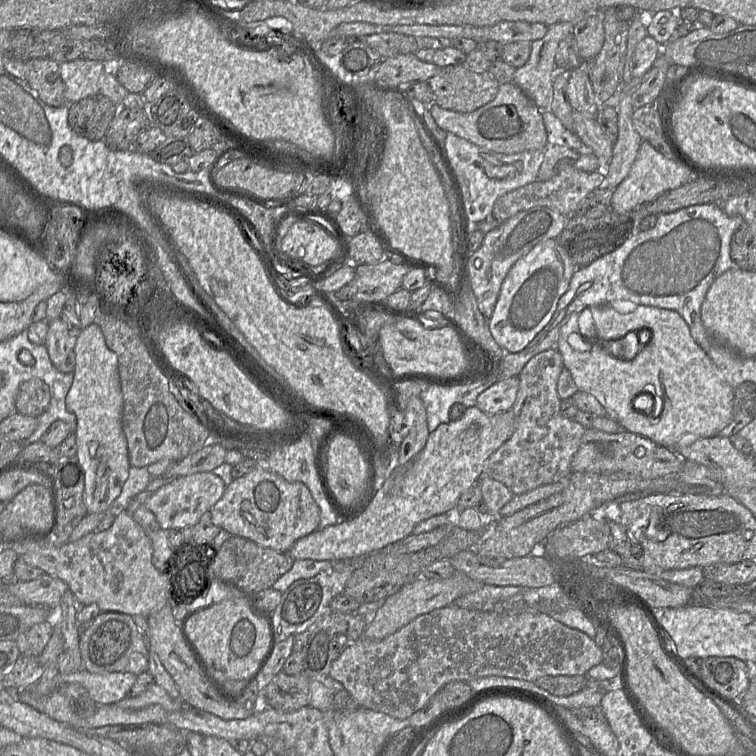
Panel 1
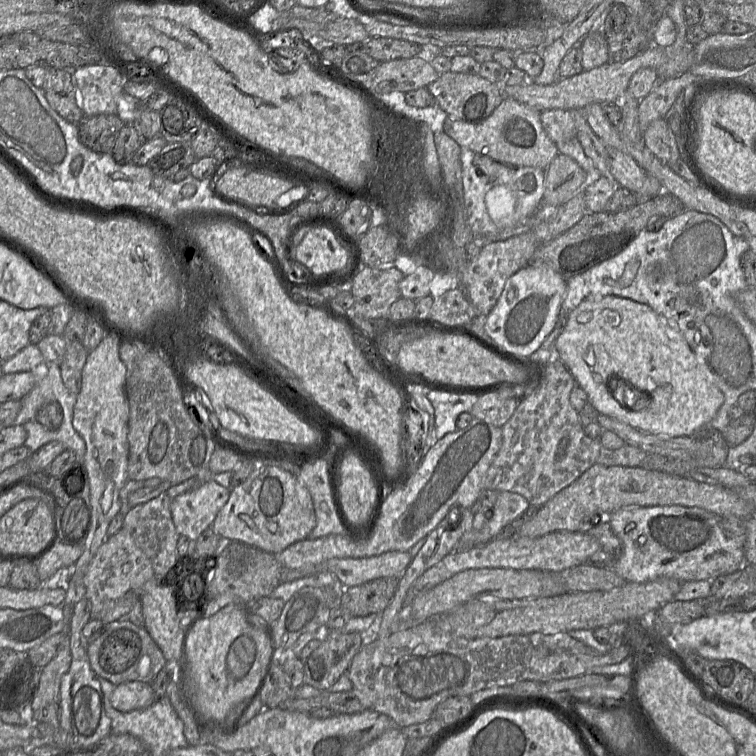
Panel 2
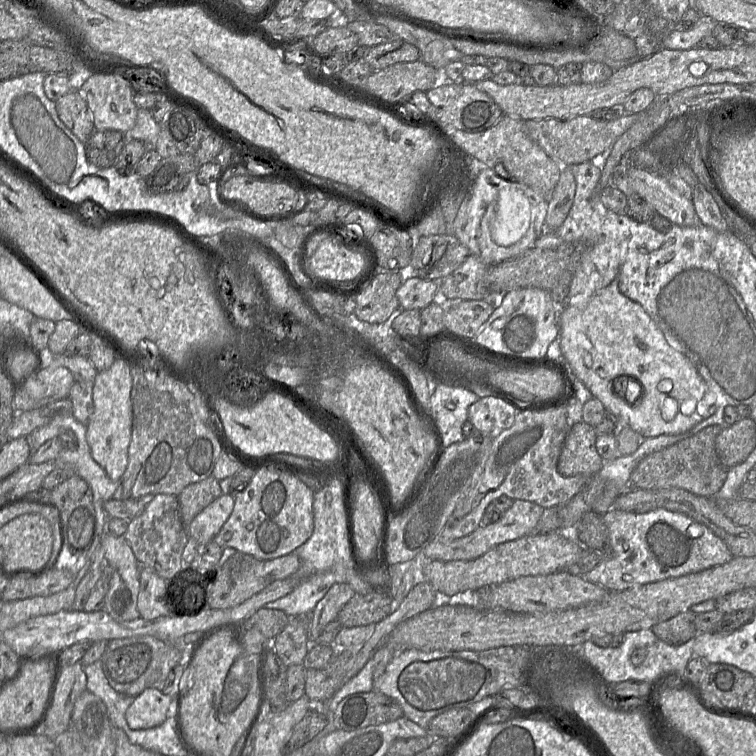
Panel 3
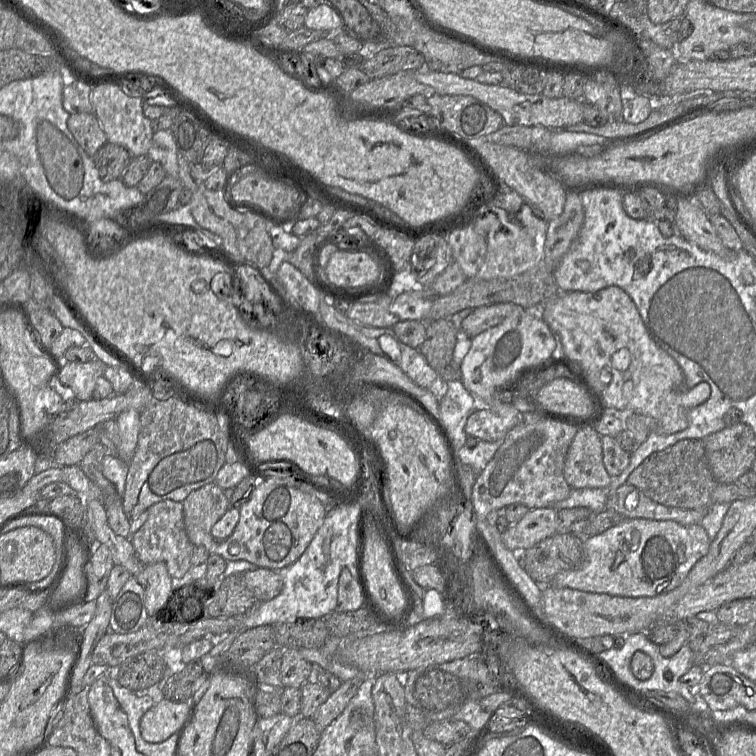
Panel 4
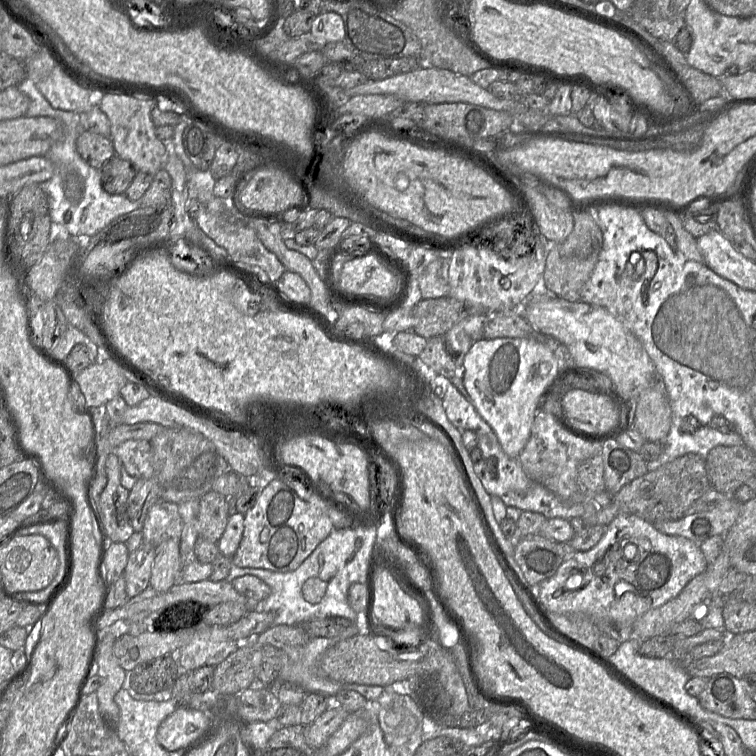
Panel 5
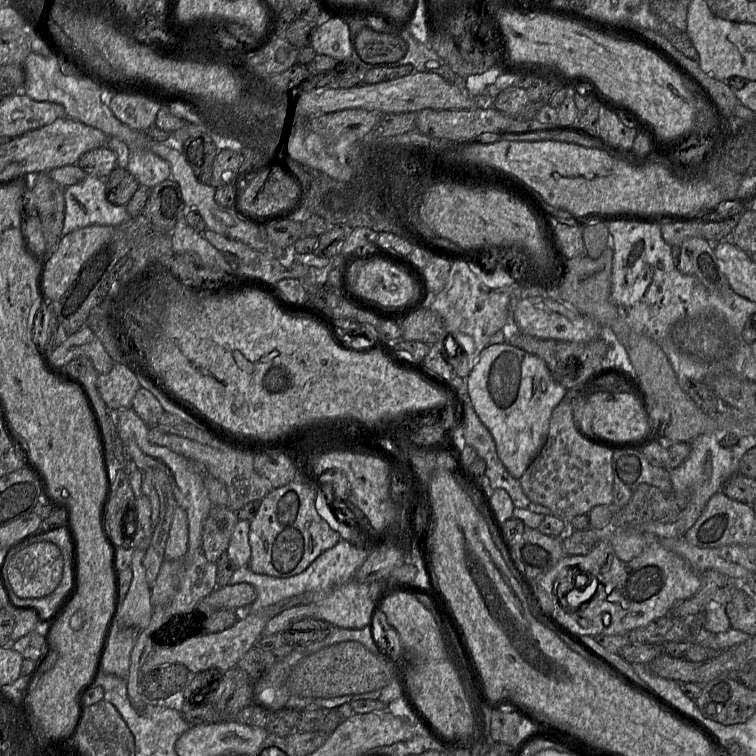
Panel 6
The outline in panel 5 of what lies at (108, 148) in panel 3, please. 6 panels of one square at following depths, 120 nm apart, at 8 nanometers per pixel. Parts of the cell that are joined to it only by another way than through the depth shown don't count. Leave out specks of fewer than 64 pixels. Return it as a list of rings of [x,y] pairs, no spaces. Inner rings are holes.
[[[117,155],[105,162],[99,170],[102,187],[109,194],[125,194],[136,175],[134,165]]]

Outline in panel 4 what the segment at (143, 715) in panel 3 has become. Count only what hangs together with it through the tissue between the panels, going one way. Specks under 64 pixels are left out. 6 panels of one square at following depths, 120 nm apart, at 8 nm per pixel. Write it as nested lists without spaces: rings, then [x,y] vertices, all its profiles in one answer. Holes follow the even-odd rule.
[[[162,698],[142,716],[142,738],[149,743],[161,743],[175,733],[182,734],[192,710],[193,702],[172,702]]]

